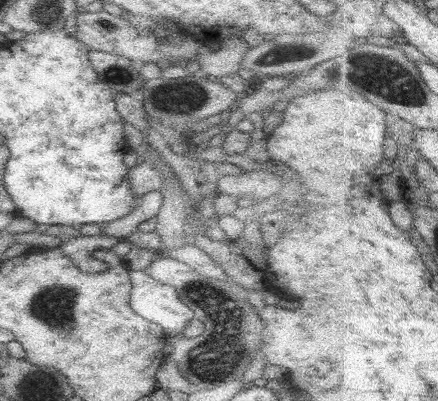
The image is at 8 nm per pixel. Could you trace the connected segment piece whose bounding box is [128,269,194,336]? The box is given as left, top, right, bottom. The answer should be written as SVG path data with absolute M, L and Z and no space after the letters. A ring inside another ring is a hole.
M128 269L131 281L129 306L145 320L155 322L170 336L183 332L185 324L194 317L171 286L157 284L145 270Z

